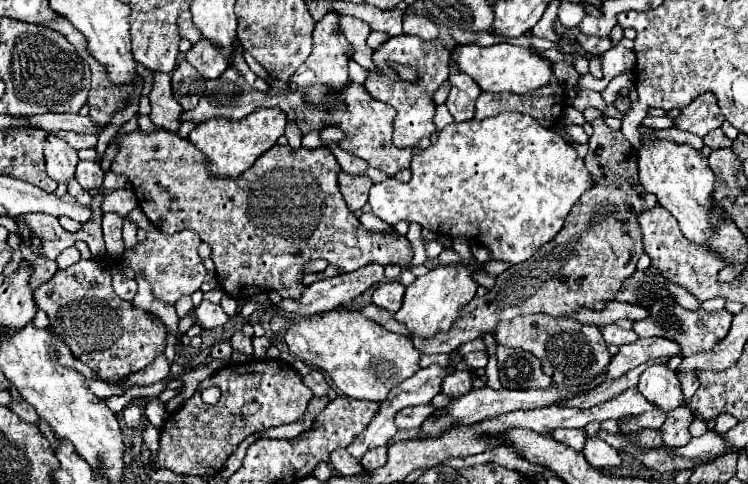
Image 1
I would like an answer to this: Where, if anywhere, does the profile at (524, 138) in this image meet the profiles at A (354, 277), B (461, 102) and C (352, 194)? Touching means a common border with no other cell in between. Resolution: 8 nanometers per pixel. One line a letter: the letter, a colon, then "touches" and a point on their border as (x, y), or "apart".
A: apart
B: touches (464, 121)
C: touches (368, 193)

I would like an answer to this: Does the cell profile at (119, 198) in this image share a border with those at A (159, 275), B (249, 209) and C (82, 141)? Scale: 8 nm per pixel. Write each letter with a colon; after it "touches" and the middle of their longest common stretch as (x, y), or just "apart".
A: touches (131, 210)
B: touches (135, 196)
C: apart

